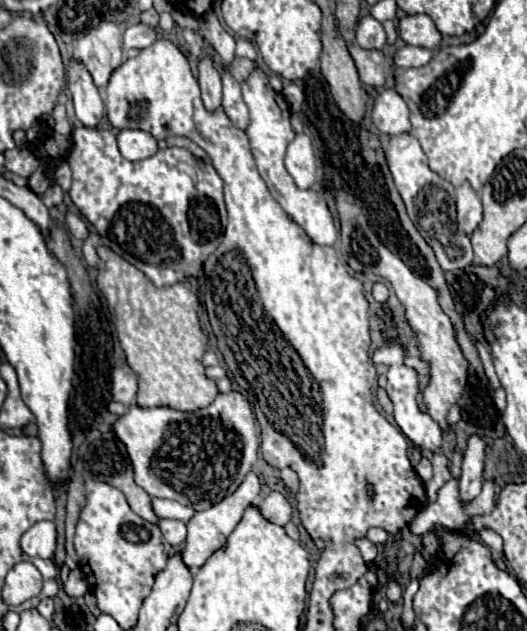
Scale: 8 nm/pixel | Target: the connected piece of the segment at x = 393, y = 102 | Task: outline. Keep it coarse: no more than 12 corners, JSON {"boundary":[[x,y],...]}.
{"boundary":[[384,89],[372,121],[384,135],[412,129],[410,113],[396,89]]}

